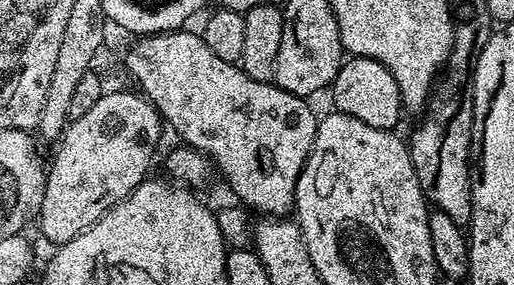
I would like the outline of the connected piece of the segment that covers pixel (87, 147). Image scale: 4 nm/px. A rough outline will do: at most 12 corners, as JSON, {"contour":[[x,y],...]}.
{"contour":[[103,91],[49,161],[36,225],[72,242],[147,179],[164,121]]}

